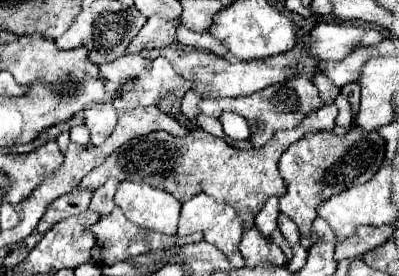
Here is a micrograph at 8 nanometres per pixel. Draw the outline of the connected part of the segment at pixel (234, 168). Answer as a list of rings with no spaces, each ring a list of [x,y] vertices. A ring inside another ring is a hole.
[[[324,104],[322,108],[312,110],[296,128],[280,130],[270,138],[270,142],[266,142],[266,146],[252,148],[248,152],[236,150],[228,146],[222,138],[212,138],[210,134],[198,128],[192,128],[182,138],[172,136],[168,132],[152,132],[146,136],[138,136],[128,144],[120,146],[116,152],[112,152],[104,164],[88,172],[82,178],[80,188],[96,190],[108,178],[116,178],[120,182],[148,182],[150,186],[158,186],[160,190],[172,194],[180,202],[186,202],[188,198],[204,192],[216,202],[232,206],[242,220],[242,230],[246,232],[254,224],[254,218],[258,210],[262,210],[266,198],[280,198],[286,194],[286,184],[282,178],[278,178],[278,158],[282,156],[282,152],[312,130],[332,130],[336,126],[336,114],[338,108],[334,104]]]

